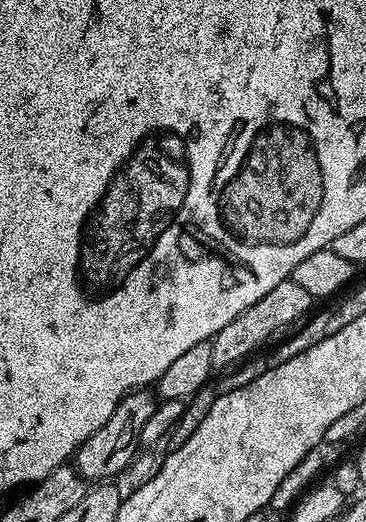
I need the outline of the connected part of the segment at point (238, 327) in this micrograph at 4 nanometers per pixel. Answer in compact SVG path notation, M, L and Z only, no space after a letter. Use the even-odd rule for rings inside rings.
M290 280L277 284L271 292L266 292L266 296L262 296L262 300L258 300L258 304L250 304L246 312L234 316L234 320L230 320L230 324L226 324L222 332L211 338L213 367L232 366L235 362L242 361L247 354L254 353L267 338L274 337L279 330L292 325L295 327L309 313L307 310L311 306L314 306L314 300L310 292L305 292L299 284Z

